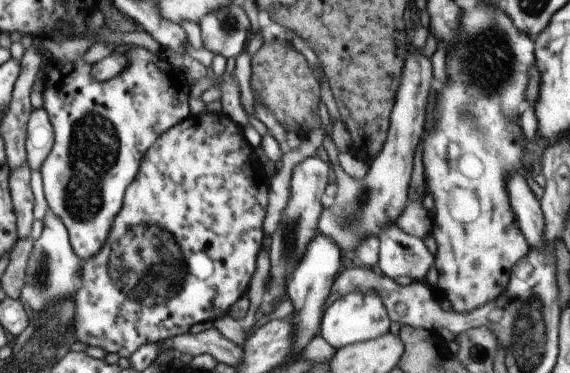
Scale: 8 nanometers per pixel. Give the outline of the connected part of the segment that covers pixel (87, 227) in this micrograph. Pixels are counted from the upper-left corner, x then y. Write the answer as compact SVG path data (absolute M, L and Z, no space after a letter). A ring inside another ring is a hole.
M141 46L131 48L129 66L107 82L95 80L92 65L82 58L61 64L63 66L60 68L64 68L64 72L49 64L45 68L47 76L43 77L49 90L43 96L45 104L42 108L53 126L55 142L40 173L48 208L66 225L71 245L84 262L97 255L109 238L111 224L121 210L126 188L139 172L147 150L158 142L159 136L191 115L189 98L192 87L185 69L173 67L166 54L153 53L149 48Z

